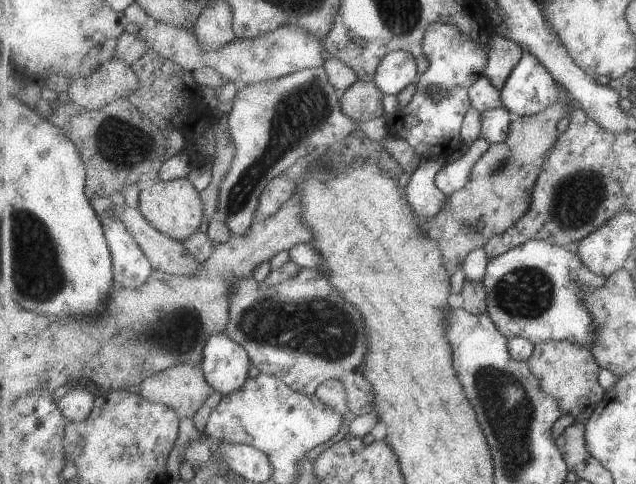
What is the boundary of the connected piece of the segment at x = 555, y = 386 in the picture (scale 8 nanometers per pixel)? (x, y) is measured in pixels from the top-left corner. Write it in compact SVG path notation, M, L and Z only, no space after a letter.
M545 341L535 345L529 367L542 381L542 386L551 397L557 398L563 415L573 415L577 422L586 424L592 413L605 399L605 391L599 383L601 366L589 348L571 341Z

